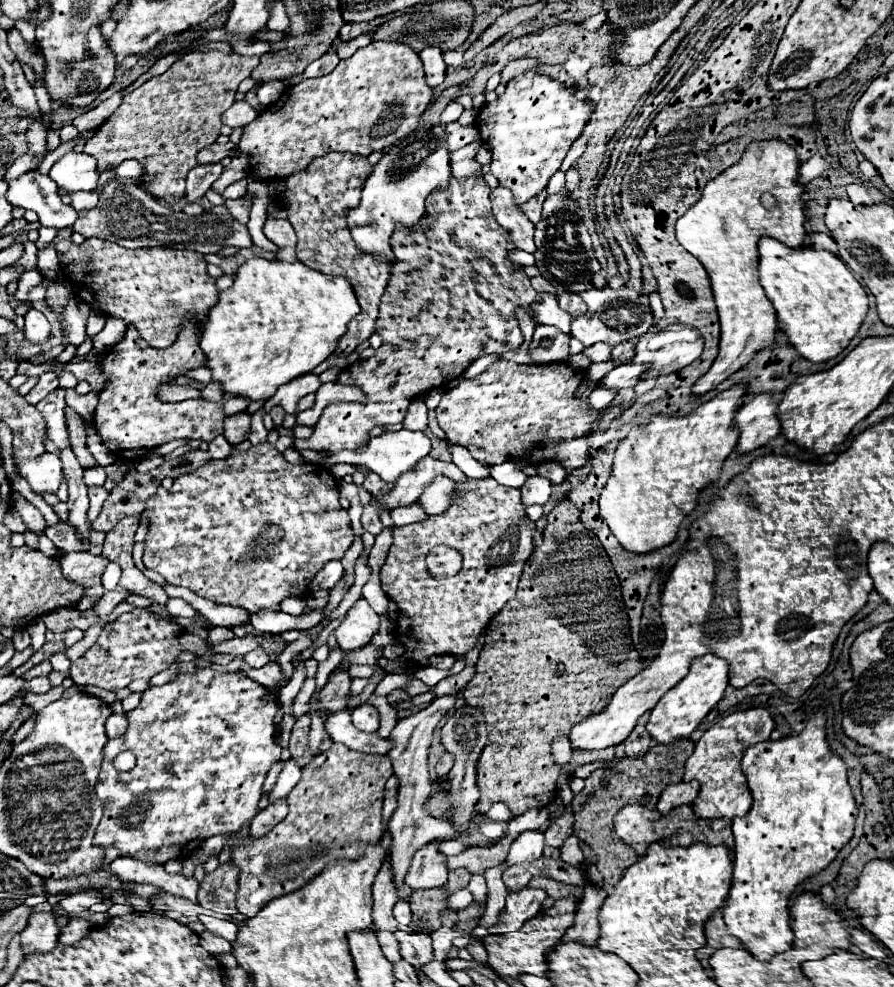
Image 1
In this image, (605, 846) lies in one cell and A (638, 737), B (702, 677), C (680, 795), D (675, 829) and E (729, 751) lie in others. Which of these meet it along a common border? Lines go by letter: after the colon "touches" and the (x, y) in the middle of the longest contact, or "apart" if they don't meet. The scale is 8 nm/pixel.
A: touches (642, 756)
B: touches (672, 744)
C: touches (663, 791)
D: touches (616, 832)
E: touches (686, 760)

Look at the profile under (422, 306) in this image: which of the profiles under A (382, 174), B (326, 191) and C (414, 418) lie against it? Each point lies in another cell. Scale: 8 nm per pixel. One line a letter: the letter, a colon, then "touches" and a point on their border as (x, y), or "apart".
A: touches (418, 220)
B: touches (378, 305)
C: touches (408, 406)

